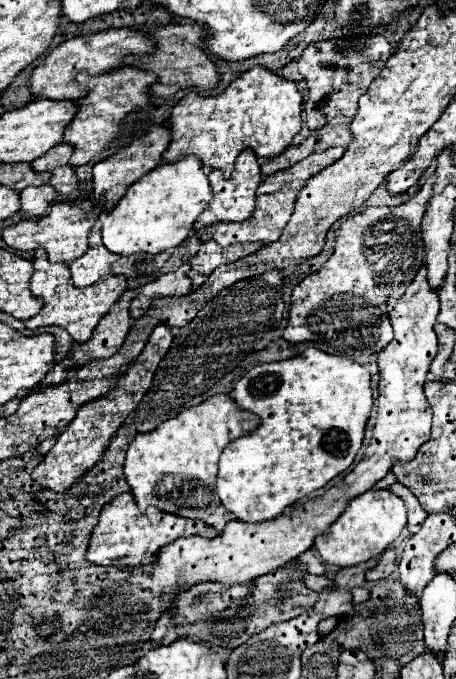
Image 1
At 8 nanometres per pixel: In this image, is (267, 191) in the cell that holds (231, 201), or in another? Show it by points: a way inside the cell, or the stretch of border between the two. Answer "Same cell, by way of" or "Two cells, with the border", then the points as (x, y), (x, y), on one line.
Two cells, with the border (194, 232), (214, 224), (247, 220), (254, 211), (256, 192), (258, 186), (262, 183), (263, 177)

